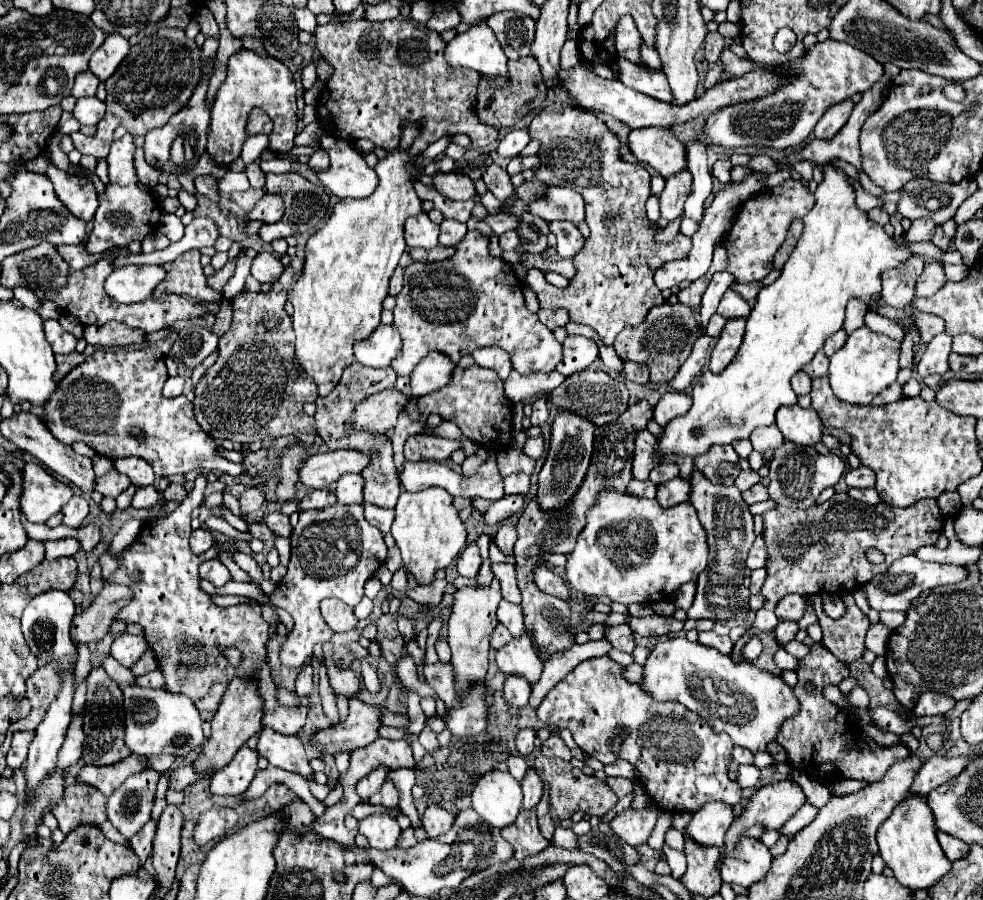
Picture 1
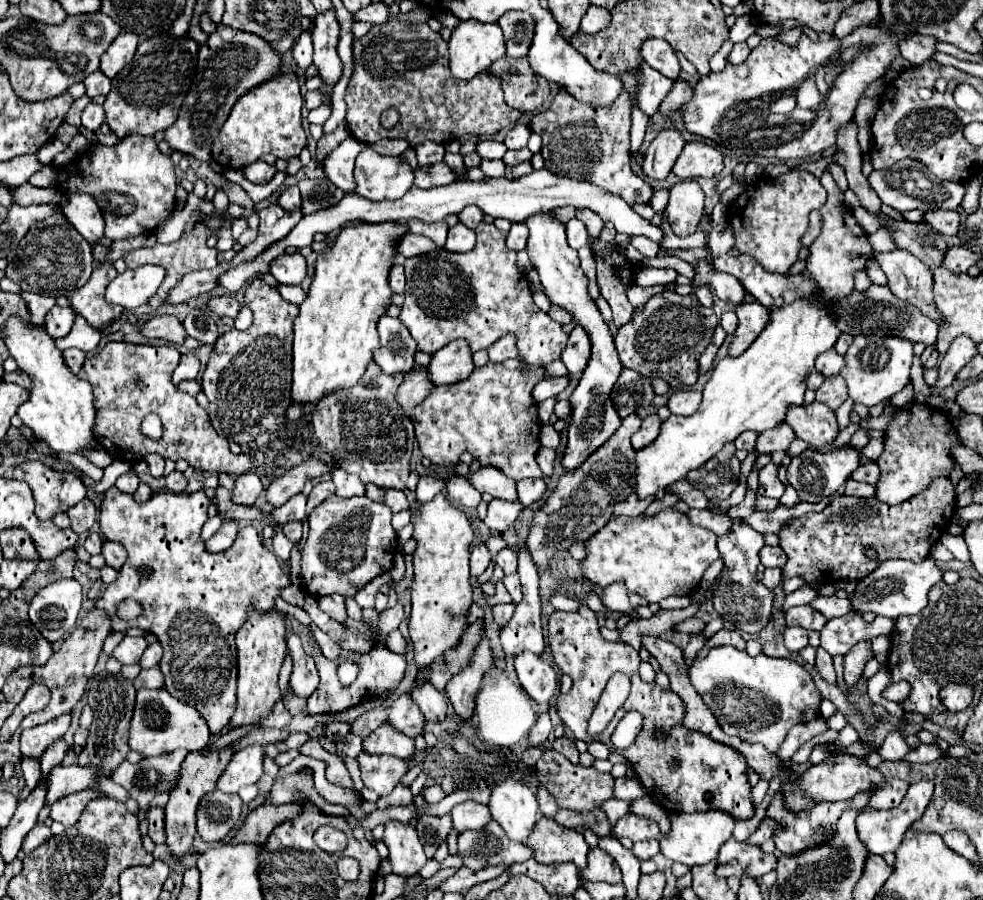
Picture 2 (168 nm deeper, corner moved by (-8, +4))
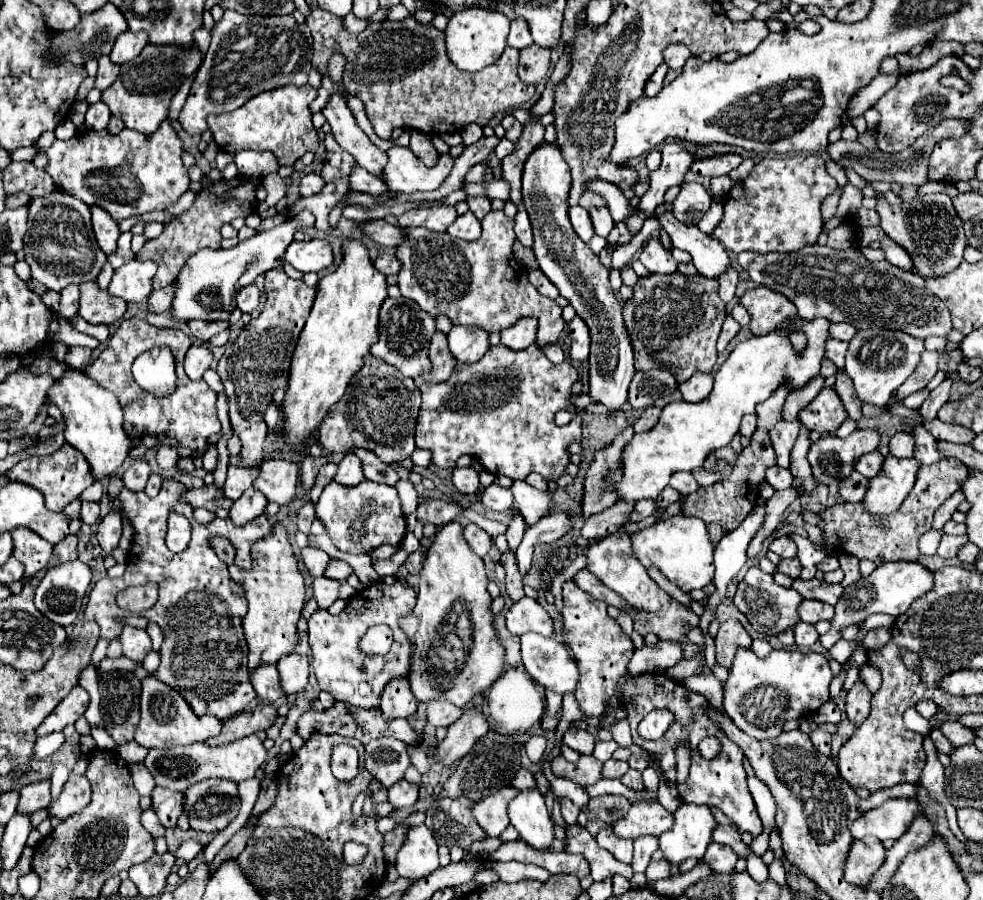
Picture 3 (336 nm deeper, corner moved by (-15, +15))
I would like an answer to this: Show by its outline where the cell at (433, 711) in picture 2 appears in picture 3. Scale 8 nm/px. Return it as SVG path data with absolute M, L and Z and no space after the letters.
M458 521L438 529L420 571L416 607L412 615L400 619L402 631L414 643L408 675L414 697L418 701L444 699L456 707L466 707L504 669L504 649L498 645L492 627L492 597L486 591L484 561L472 551L462 531L464 527Z

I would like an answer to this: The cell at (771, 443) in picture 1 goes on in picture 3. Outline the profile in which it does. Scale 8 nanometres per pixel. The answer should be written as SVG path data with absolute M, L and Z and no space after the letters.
M780 421L770 429L770 439L774 443L774 451L778 455L778 465L788 467L790 465L790 451L800 433L800 421Z

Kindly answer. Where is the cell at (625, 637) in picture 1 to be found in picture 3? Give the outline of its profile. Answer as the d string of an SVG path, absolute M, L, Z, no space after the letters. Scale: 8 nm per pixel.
M658 641L654 647L640 647L634 651L634 657L630 661L630 673L656 673L658 669L668 669L668 667L674 667L678 661L682 659L682 649L678 643L674 641Z

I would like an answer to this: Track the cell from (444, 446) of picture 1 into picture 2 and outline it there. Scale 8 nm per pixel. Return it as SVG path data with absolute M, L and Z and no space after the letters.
M521 358L505 360L501 364L487 362L483 368L475 368L473 374L467 380L461 380L457 384L443 384L437 386L421 404L413 408L411 418L415 424L415 436L417 444L423 456L427 456L433 464L439 466L455 466L459 462L459 456L463 452L469 452L479 466L495 466L505 472L511 480L519 482L523 478L541 478L543 472L535 460L541 442L541 422L537 412L537 402L533 400L531 392L537 382L545 378L545 370L541 366L533 368L525 364Z

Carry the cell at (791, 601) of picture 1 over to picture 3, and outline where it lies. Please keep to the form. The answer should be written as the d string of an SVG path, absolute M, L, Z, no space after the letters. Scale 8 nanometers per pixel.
M804 599L800 603L800 607L798 607L798 615L800 615L800 621L806 621L806 623L818 623L822 619L832 621L834 607L832 605L824 605L822 601Z

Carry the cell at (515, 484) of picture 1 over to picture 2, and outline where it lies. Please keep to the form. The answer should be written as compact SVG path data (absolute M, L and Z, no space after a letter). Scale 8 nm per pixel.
M527 478L517 482L517 492L519 492L519 502L523 506L531 506L535 504L543 492L545 492L545 482L541 478Z

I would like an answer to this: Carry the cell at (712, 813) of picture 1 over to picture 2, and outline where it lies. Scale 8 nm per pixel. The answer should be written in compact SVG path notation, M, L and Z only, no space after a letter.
M699 812L699 814L669 814L671 830L659 838L661 854L673 862L683 862L687 866L707 864L717 858L717 852L725 840L731 838L733 818L725 812Z

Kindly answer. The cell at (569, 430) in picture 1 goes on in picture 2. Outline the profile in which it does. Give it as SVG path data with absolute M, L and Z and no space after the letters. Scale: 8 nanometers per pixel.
M537 212L525 220L529 228L529 240L527 240L527 254L541 278L543 292L551 300L551 304L565 308L571 312L573 320L583 326L583 330L589 334L591 340L591 358L589 364L581 376L579 386L571 394L569 402L573 406L573 416L567 432L567 450L563 456L563 468L573 470L581 462L585 462L601 444L605 444L615 430L621 426L621 418L611 402L613 384L621 376L621 360L617 356L617 348L613 342L613 332L609 330L609 324L603 320L599 308L591 300L587 292L587 276L579 266L577 250L569 248L567 236L565 236L565 224L555 218L553 212Z

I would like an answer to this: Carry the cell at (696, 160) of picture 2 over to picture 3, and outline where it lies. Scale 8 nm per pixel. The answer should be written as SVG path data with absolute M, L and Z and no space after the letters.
M724 153L724 155L714 155L714 157L702 157L694 159L692 163L692 173L696 175L706 175L706 177L716 177L716 175L726 175L734 167L738 167L742 157L738 153Z

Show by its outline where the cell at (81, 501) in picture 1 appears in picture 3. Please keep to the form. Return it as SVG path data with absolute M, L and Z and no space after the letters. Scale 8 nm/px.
M82 501L82 521L86 525L94 525L100 519L100 505L94 501Z

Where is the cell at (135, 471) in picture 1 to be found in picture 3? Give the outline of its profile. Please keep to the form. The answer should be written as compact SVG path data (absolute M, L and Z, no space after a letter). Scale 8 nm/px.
M160 445L158 447L158 455L156 455L156 461L162 469L172 469L178 461L178 455L176 455L176 447L172 445Z

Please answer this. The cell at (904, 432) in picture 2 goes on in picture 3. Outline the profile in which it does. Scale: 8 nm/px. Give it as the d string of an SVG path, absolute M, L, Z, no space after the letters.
M888 453L882 471L874 479L870 479L870 489L862 503L868 505L868 511L878 515L896 511L904 497L912 491L918 469L920 461L916 461L916 457L898 459Z

